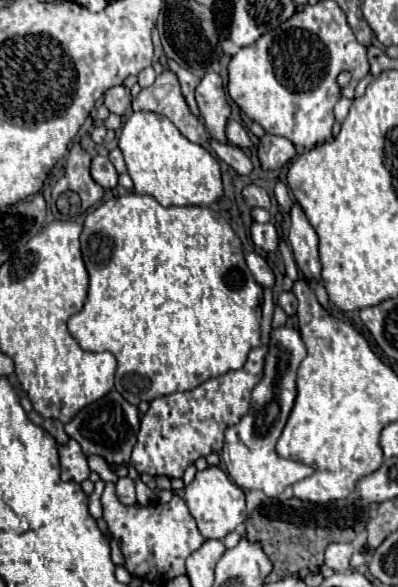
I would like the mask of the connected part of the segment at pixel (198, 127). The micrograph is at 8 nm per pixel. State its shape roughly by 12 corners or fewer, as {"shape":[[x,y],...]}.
{"shape":[[164,70],[142,88],[132,108],[170,118],[190,142],[208,142],[190,112],[178,76]]}

